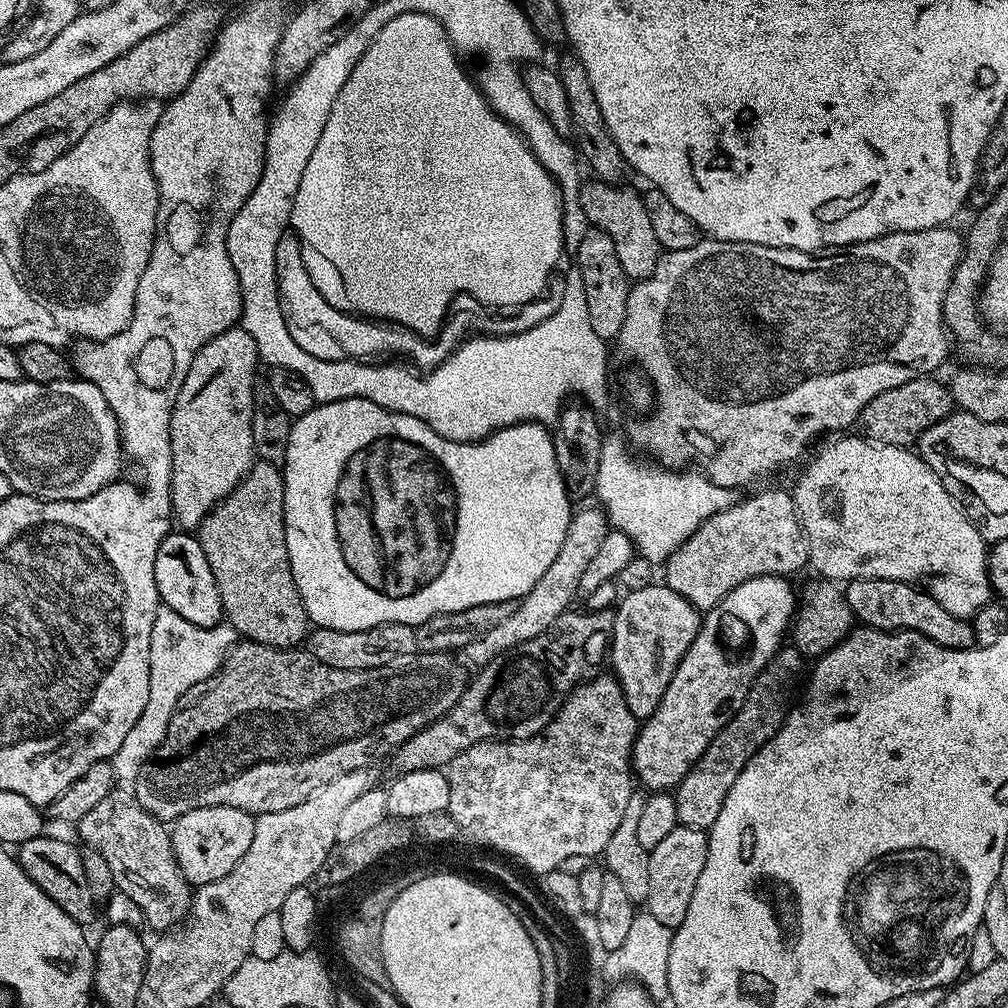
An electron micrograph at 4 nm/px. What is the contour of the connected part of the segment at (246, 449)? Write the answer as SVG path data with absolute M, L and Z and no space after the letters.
M242 326L227 328L225 332L218 334L197 350L194 362L182 382L182 390L178 390L178 398L174 402L172 417L170 418L170 450L172 451L172 515L175 523L181 529L199 529L201 522L244 481L245 474L252 469L254 457L256 456L254 434L252 433L252 387L258 378L256 364L258 365L258 357L254 346L254 338L250 338L250 334L246 334L246 330Z

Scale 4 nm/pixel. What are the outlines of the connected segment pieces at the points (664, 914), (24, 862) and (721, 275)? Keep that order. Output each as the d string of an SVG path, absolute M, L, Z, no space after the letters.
M680 824L658 846L648 853L649 896L646 911L662 926L675 928L686 918L686 909L690 906L690 898L694 898L694 886L698 886L698 877L702 875L702 866L706 866L708 853L708 832L702 828L691 828Z
M41 834L38 838L30 838L30 842L18 845L18 859L22 870L51 900L58 902L58 906L62 906L62 910L66 910L66 914L70 914L74 922L88 926L96 916L97 905L86 878L86 870L82 868L81 849L76 849L68 840L48 835Z
M941 226L939 228L927 228L926 230L914 230L913 232L887 232L885 236L879 236L873 240L863 240L857 244L846 244L838 248L826 248L815 252L807 252L806 250L798 250L797 248L775 248L774 246L762 246L761 244L751 244L750 242L734 242L733 240L713 240L711 238L702 238L694 246L690 246L686 250L674 250L673 252L665 251L661 255L660 261L654 266L654 274L650 274L650 278L635 281L629 287L628 301L626 302L626 322L622 322L622 330L618 337L618 345L632 360L640 363L642 371L648 375L647 383L650 385L654 393L654 403L651 405L652 413L645 420L636 420L629 426L626 431L627 439L630 441L631 447L637 453L643 454L645 457L651 458L657 465L673 470L683 469L685 466L696 465L699 471L703 472L709 480L713 480L718 486L723 488L731 488L738 490L746 480L752 480L755 476L764 476L767 472L775 470L779 464L788 464L791 460L796 459L800 451L815 438L819 432L836 432L839 428L848 428L857 423L860 412L874 398L878 398L878 394L882 394L886 390L894 390L894 386L902 386L911 380L917 380L920 376L928 376L944 359L948 356L948 348L950 352L950 336L944 327L944 315L942 314L942 298L946 294L946 286L950 286L950 278L954 274L954 270L960 261L960 255L964 252L964 241L961 233L956 233L952 226Z

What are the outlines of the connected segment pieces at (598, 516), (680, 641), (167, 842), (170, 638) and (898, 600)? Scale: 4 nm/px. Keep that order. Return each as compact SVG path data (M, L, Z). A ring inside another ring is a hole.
M599 507L584 508L581 512L579 509L573 515L568 521L566 538L562 538L562 546L558 546L554 562L550 562L546 574L542 574L542 578L538 578L538 582L534 582L532 589L522 597L514 614L510 614L510 618L505 618L496 629L482 634L482 638L470 642L463 648L462 656L473 664L473 669L479 670L494 657L503 656L519 644L528 644L530 638L538 638L538 634L542 634L542 630L546 630L546 626L550 626L554 618L573 607L572 595L575 597L579 593L582 574L586 574L586 566L590 566L591 559L598 552L598 546L602 546L602 538L606 538L608 531L610 523L607 515Z
M653 582L642 590L627 593L615 605L614 611L616 617L610 645L611 671L624 692L626 706L630 706L637 721L643 722L654 714L658 702L662 702L662 694L666 694L666 686L670 686L670 678L674 678L674 670L680 665L690 642L694 642L698 634L702 616L690 601L682 598L682 594L678 594L664 582Z
M112 789L80 819L78 831L87 847L106 858L113 885L138 902L144 924L152 927L153 933L163 934L177 927L188 915L193 889L178 866L172 837L166 834L165 825L140 805L133 791Z
M161 606L154 618L154 630L150 634L150 698L146 702L146 710L142 710L142 718L126 734L126 742L118 746L111 758L111 766L117 781L135 781L140 768L148 761L148 757L162 742L168 732L168 723L176 704L198 682L213 676L220 664L228 655L228 649L237 643L238 633L232 625L221 622L213 628L194 626L194 622L186 622L182 614L174 614L174 610Z
M849 580L846 595L853 617L869 628L878 628L881 632L917 632L943 648L971 648L976 643L975 630L965 617L942 610L940 603L930 593L915 584L906 584L902 580Z

